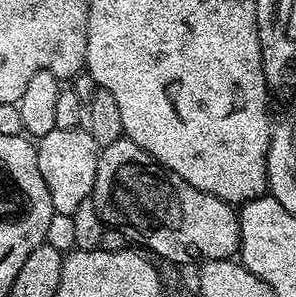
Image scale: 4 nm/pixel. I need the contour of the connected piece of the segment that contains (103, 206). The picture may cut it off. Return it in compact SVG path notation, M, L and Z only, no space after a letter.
M131 140L116 141L98 152L91 200L106 226L114 225L123 236L138 241L142 250L157 257L182 259L189 249L194 249L205 261L238 256L241 247L238 210L228 201L191 187L191 183L164 169Z

